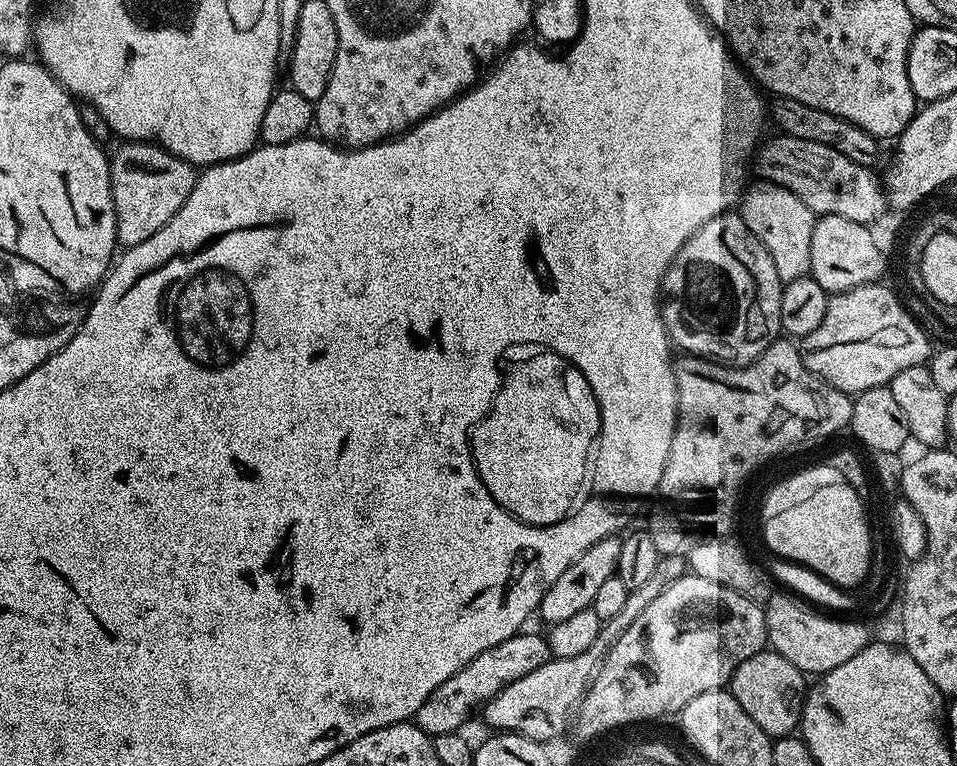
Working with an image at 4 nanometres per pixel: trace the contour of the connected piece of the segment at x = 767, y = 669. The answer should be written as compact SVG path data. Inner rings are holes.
M765 650L746 658L734 670L730 681L732 696L758 722L760 729L770 738L783 738L791 736L799 729L800 716L804 713L805 673L794 666L794 662L786 662L777 652Z

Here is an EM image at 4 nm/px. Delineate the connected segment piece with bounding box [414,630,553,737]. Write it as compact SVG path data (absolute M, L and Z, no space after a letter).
M521 630L515 636L506 638L506 642L498 642L498 646L490 646L490 650L482 650L474 662L462 666L454 678L446 678L426 702L417 710L414 723L428 733L429 736L441 736L447 732L460 732L463 724L467 722L468 715L488 703L493 696L498 695L504 687L533 670L538 666L546 666L546 662L553 659L552 651L547 639L536 632Z

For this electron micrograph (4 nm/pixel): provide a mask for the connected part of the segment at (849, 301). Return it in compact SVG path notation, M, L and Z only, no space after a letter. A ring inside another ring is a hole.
M884 282L863 284L848 292L835 293L826 306L826 318L818 330L803 337L799 345L800 356L804 365L815 376L826 381L830 386L849 394L859 394L871 388L891 385L894 374L910 370L910 366L927 365L933 351L928 345L928 336L920 329L920 324L904 309L904 304L884 285Z

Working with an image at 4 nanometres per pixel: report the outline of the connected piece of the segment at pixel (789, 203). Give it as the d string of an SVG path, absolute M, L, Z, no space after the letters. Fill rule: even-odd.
M756 182L749 192L747 189L743 193L738 212L743 216L754 238L758 238L758 242L766 246L770 258L774 258L774 266L778 270L781 282L809 275L810 242L814 238L814 226L818 216L798 198L797 194L777 184Z

